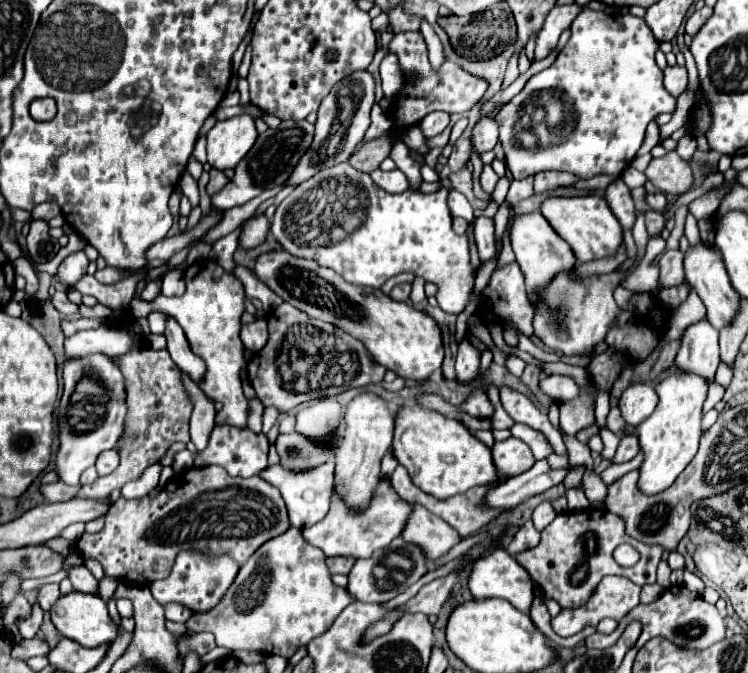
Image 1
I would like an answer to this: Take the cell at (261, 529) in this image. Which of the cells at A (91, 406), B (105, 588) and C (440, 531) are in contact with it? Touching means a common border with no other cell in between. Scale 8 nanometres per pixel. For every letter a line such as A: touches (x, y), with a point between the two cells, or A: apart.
A: apart
B: touches (112, 577)
C: apart

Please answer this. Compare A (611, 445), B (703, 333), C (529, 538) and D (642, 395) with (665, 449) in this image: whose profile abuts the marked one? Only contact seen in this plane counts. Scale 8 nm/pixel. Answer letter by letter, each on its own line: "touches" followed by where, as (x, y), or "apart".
A: apart
B: touches (694, 373)
C: apart
D: touches (655, 406)

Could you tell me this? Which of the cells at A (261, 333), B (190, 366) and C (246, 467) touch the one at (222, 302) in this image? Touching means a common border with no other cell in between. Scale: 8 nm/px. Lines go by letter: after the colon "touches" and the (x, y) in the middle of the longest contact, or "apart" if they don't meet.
A: touches (240, 337)
B: touches (189, 344)
C: touches (231, 425)

